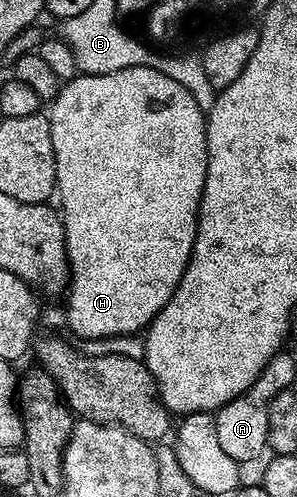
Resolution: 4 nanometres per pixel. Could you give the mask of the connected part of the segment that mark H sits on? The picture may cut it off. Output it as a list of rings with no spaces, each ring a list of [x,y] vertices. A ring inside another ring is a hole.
[[[133,66],[109,74],[89,76],[80,74],[60,87],[58,96],[50,105],[49,119],[55,151],[55,186],[58,199],[63,199],[61,219],[67,239],[67,263],[69,265],[69,293],[71,309],[67,312],[67,324],[79,336],[95,340],[98,336],[130,336],[139,334],[151,323],[151,319],[167,305],[175,293],[179,280],[187,269],[195,234],[199,231],[199,203],[203,201],[203,187],[207,177],[207,118],[205,110],[197,106],[193,94],[181,82],[169,78],[156,68]]]

